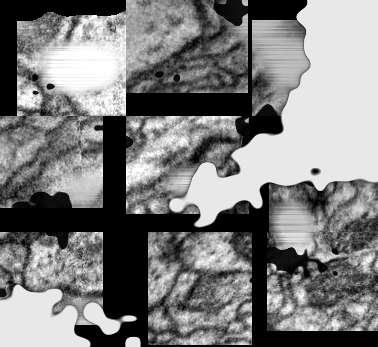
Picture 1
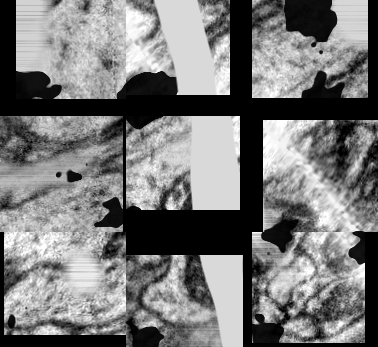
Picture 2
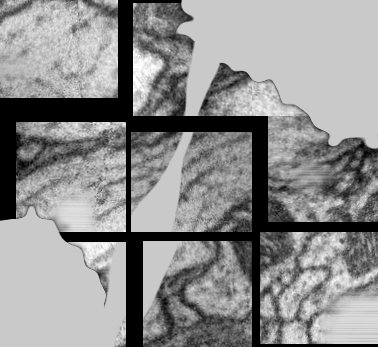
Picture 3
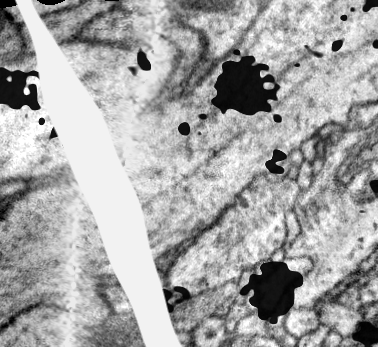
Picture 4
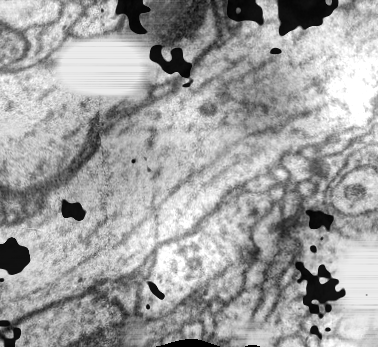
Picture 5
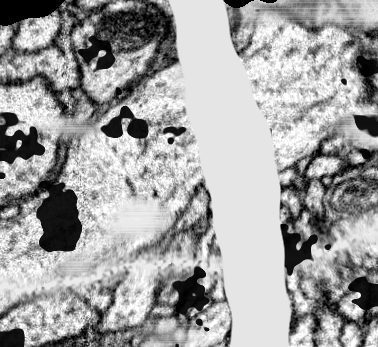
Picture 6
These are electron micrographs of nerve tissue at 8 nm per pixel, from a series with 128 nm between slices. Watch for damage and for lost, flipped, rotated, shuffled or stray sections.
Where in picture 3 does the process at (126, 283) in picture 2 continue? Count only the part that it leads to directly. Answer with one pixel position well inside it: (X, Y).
(166, 288)

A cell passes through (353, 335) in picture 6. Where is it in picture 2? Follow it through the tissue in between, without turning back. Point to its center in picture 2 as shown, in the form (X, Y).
(271, 315)

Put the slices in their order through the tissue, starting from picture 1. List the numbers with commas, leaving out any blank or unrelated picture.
1, 2, 3, 4, 5, 6

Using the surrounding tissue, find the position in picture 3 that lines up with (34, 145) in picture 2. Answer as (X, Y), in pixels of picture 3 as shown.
(39, 129)

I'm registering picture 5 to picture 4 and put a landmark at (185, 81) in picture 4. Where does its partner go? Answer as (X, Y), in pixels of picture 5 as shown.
(153, 97)

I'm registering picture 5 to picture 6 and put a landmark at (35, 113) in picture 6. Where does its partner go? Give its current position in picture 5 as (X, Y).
(59, 103)

